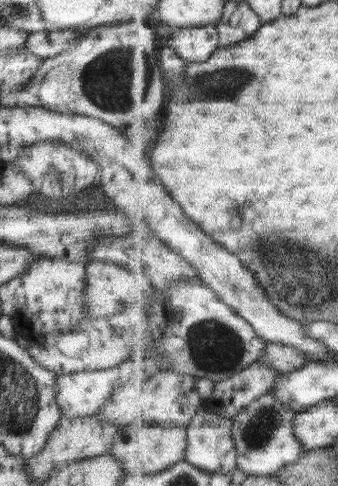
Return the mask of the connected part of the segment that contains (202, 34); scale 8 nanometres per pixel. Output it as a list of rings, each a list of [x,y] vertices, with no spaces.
[[[220,26],[179,27],[169,45],[190,62],[209,61],[222,47]]]

